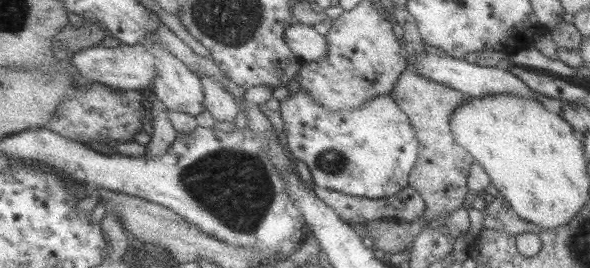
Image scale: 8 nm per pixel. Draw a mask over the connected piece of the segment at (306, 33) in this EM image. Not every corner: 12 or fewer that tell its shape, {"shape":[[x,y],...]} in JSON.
{"shape":[[295,23],[284,40],[302,61],[326,55],[326,40],[311,26]]}

